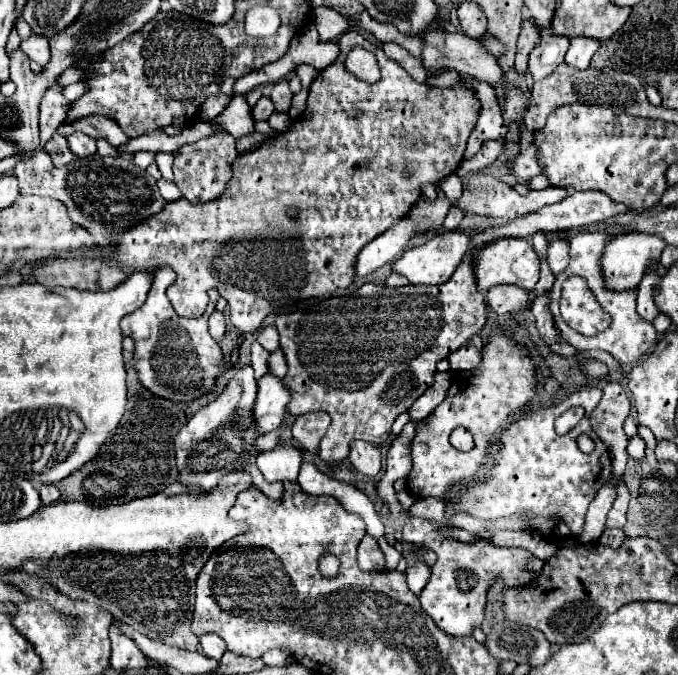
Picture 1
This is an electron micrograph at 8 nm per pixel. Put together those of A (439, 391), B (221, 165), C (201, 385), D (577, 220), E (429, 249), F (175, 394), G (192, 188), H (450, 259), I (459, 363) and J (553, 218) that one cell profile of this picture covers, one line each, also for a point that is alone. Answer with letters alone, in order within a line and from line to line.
A
B G
C F
D J
E H
I

